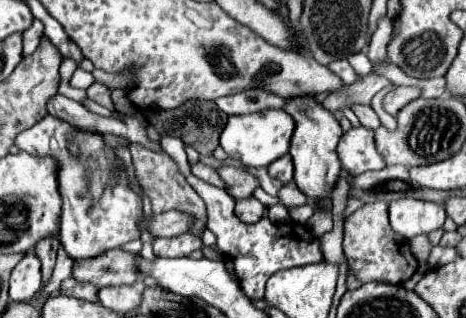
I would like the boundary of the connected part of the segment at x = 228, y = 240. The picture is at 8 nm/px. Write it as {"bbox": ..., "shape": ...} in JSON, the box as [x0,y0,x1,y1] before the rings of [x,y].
{"bbox":[161,135,323,299],"shape":[[[161,135],[161,147],[165,153],[169,153],[173,157],[177,167],[185,175],[187,183],[205,201],[205,205],[207,205],[207,229],[211,229],[215,233],[219,251],[223,251],[235,263],[235,271],[237,271],[237,277],[241,281],[241,289],[245,291],[247,297],[263,299],[265,283],[273,273],[289,269],[289,267],[317,263],[323,259],[321,247],[319,247],[319,237],[315,237],[315,234],[300,223],[292,224],[291,231],[293,232],[289,235],[283,235],[279,226],[271,223],[267,215],[261,217],[253,225],[239,221],[233,213],[233,197],[229,197],[223,189],[219,189],[219,187],[215,187],[215,185],[211,185],[211,183],[207,183],[207,181],[203,181],[191,173],[191,165],[187,161],[187,153],[185,153],[185,143],[181,139]]]}

